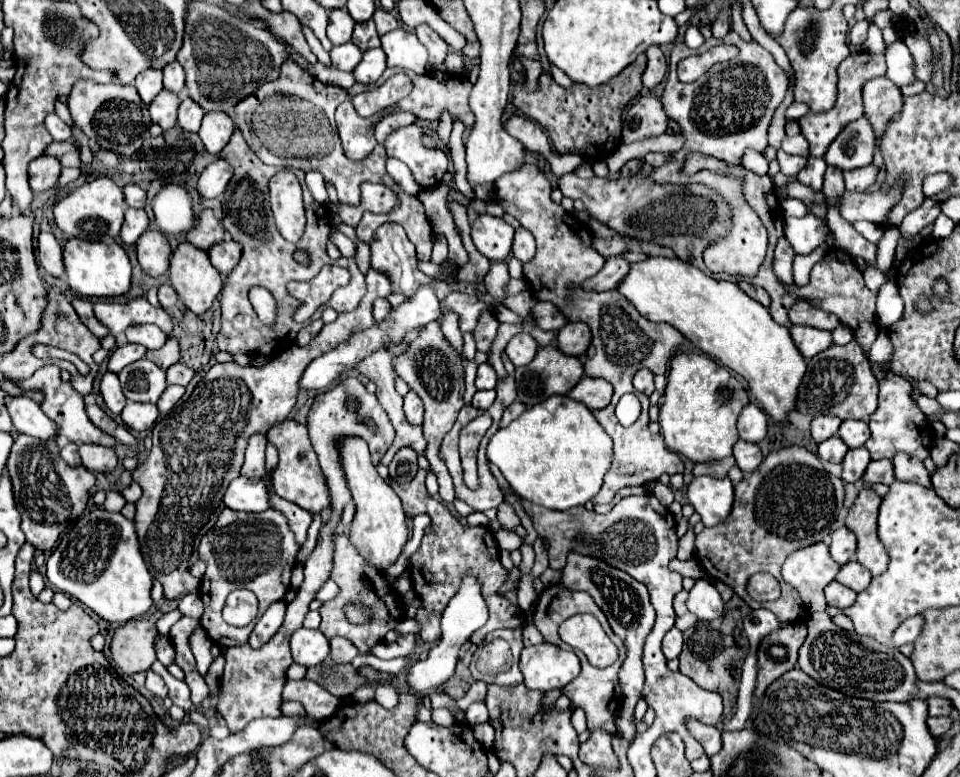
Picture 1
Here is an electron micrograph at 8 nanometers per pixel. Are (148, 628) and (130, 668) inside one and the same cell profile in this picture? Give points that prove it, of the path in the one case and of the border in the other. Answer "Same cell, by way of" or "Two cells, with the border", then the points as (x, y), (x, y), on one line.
Same cell, by way of (138, 645)

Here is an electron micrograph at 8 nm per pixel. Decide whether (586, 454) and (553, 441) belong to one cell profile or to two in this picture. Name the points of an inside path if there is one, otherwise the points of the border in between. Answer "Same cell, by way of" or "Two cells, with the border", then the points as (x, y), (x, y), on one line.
Same cell, by way of (590, 450)

